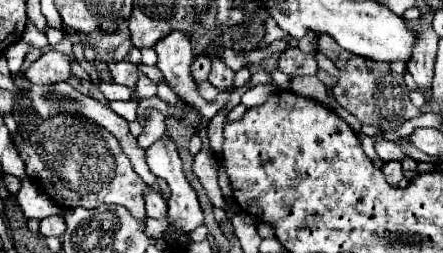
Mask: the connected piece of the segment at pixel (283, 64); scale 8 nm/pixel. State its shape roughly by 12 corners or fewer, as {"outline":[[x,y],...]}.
{"outline":[[289,47],[279,57],[279,69],[289,77],[315,75],[315,53]]}

